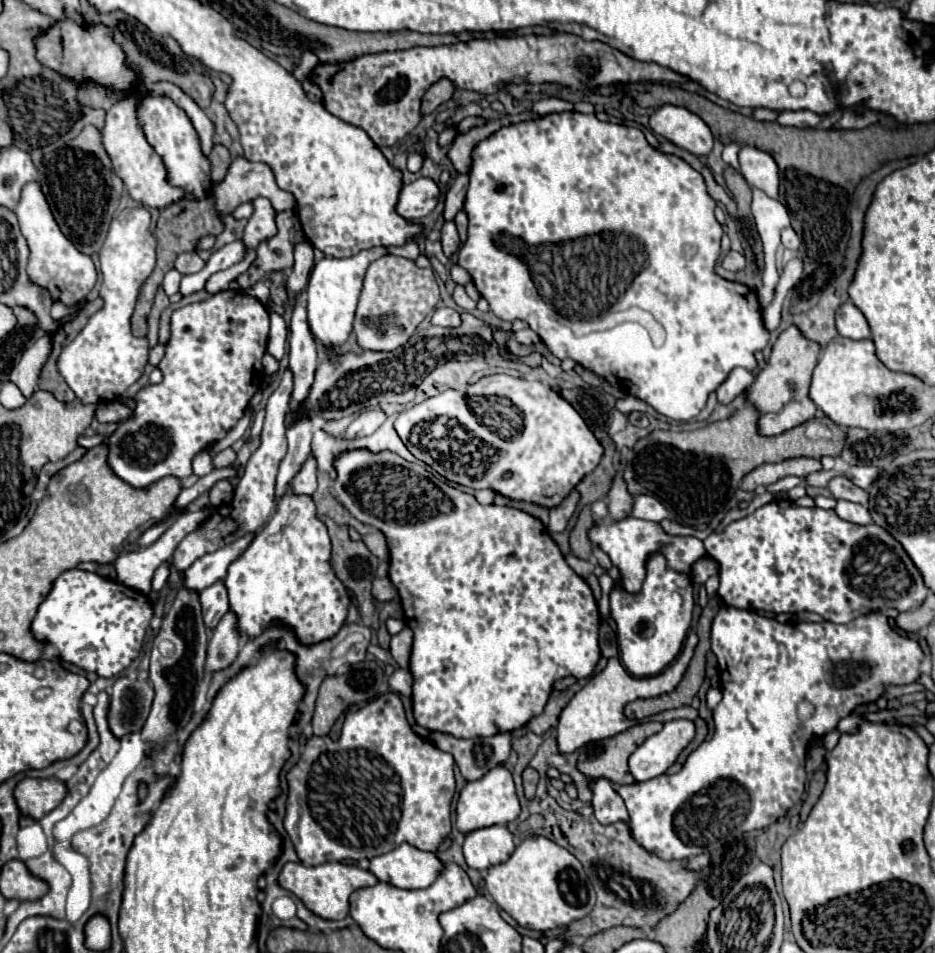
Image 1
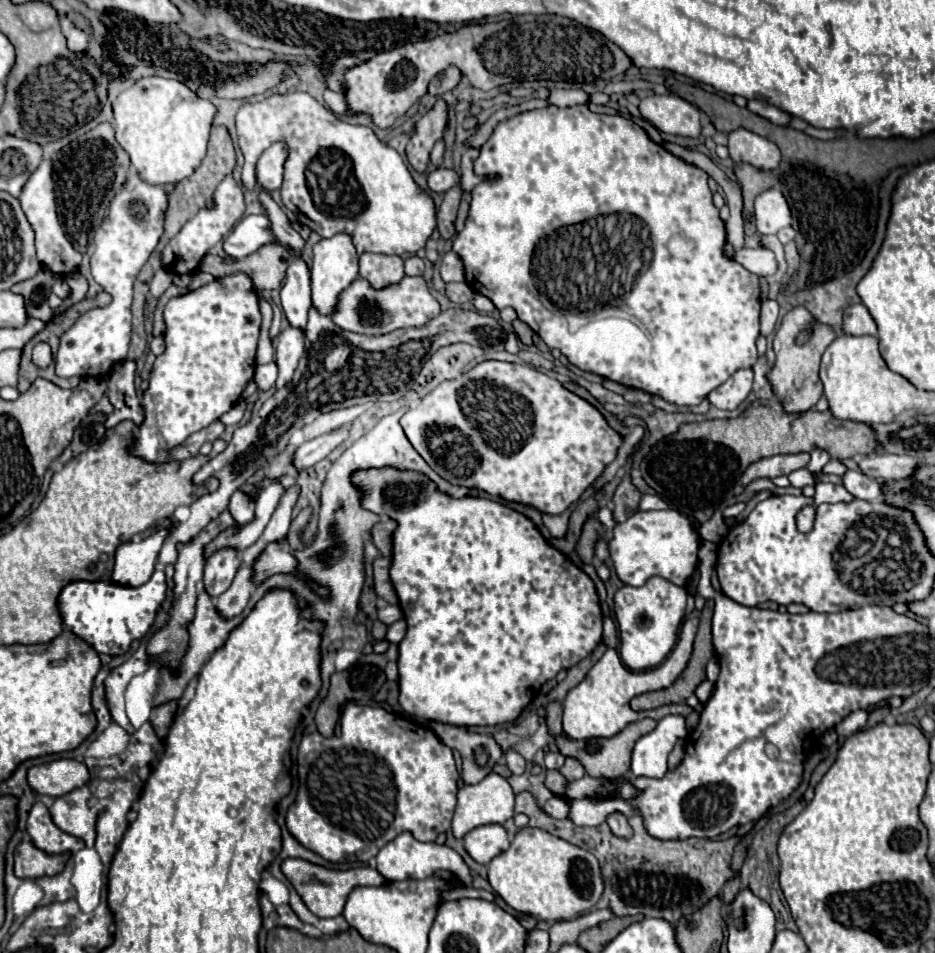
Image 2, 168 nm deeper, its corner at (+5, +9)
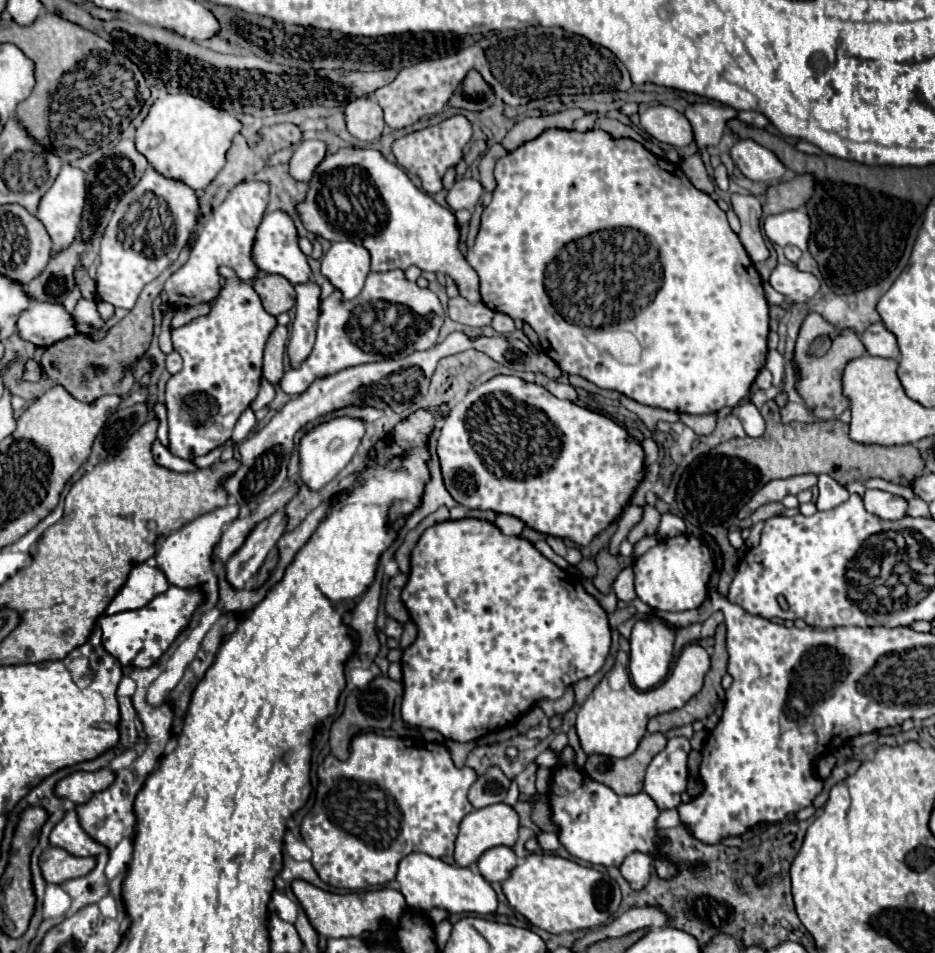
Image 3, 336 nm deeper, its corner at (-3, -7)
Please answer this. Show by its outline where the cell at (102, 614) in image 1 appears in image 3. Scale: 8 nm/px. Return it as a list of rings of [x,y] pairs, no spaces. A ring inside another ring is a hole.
[[[170,586],[168,592],[158,594],[150,604],[140,610],[120,612],[116,616],[102,616],[98,618],[98,626],[102,628],[104,648],[120,660],[122,666],[134,668],[150,668],[158,662],[158,658],[166,652],[166,648],[178,638],[178,634],[190,624],[192,614],[202,606],[206,594],[202,588],[178,588]]]

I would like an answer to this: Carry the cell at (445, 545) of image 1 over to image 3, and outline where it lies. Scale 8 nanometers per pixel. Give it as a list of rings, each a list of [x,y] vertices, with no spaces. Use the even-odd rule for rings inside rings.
[[[448,520],[434,524],[428,528],[416,548],[412,550],[412,568],[410,568],[410,580],[402,590],[402,600],[406,608],[410,610],[412,620],[418,626],[418,638],[404,650],[402,654],[402,684],[404,684],[404,700],[402,700],[402,718],[404,722],[420,728],[432,728],[438,730],[444,738],[456,740],[456,742],[470,742],[478,740],[480,736],[504,728],[506,724],[514,722],[522,712],[526,712],[534,702],[550,698],[556,700],[564,694],[566,686],[576,684],[582,678],[588,678],[596,674],[610,652],[610,626],[604,608],[582,588],[582,584],[570,576],[568,572],[556,568],[550,560],[544,560],[528,540],[520,540],[520,536],[504,536],[494,524],[486,520]]]

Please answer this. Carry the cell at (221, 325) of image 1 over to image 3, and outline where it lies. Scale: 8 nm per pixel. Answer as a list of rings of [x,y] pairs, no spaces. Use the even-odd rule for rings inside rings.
[[[218,268],[218,274],[222,278],[222,288],[210,314],[204,318],[196,318],[182,328],[172,330],[174,350],[182,356],[184,368],[178,374],[174,374],[166,384],[168,438],[170,438],[170,452],[184,460],[190,460],[190,456],[204,456],[230,440],[236,420],[258,394],[262,380],[264,344],[278,324],[274,316],[264,312],[260,296],[256,296],[254,288],[238,280],[232,268]]]

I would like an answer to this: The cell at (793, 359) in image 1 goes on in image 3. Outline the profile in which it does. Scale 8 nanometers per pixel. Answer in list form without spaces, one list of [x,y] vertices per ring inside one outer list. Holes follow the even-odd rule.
[[[810,312],[806,316],[798,334],[794,362],[800,376],[798,392],[810,410],[814,406],[814,416],[818,420],[838,418],[850,406],[850,400],[842,394],[842,372],[850,360],[860,358],[864,354],[866,348],[854,330],[842,330],[836,334],[836,326],[824,320],[818,312]]]

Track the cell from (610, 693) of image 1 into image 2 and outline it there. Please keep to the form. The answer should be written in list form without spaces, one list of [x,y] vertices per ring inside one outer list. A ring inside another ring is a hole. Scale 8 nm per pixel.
[[[684,620],[678,642],[672,650],[672,654],[656,668],[646,670],[646,672],[632,672],[628,670],[622,662],[620,656],[614,648],[608,648],[606,654],[590,668],[590,672],[586,674],[586,678],[568,692],[566,700],[562,702],[564,708],[564,716],[562,716],[562,724],[564,724],[564,734],[568,738],[574,740],[584,740],[584,738],[610,738],[614,734],[618,734],[626,724],[641,720],[643,718],[654,718],[654,720],[662,720],[668,714],[680,714],[680,716],[688,716],[692,712],[692,708],[688,704],[668,704],[668,706],[660,706],[653,710],[644,710],[635,712],[630,707],[630,700],[638,694],[644,692],[652,692],[652,690],[662,690],[668,688],[678,676],[680,672],[686,668],[690,654],[692,654],[692,642],[696,636],[696,622],[694,620]]]

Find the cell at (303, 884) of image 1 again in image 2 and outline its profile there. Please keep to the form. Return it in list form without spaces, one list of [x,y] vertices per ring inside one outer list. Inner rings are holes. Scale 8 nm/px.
[[[286,858],[282,862],[282,874],[288,878],[288,882],[294,886],[294,890],[300,894],[304,904],[320,918],[332,918],[342,914],[342,908],[346,904],[346,896],[354,886],[382,886],[386,880],[370,866],[358,866],[348,870],[334,870],[324,868],[312,862],[306,862],[302,858]]]

